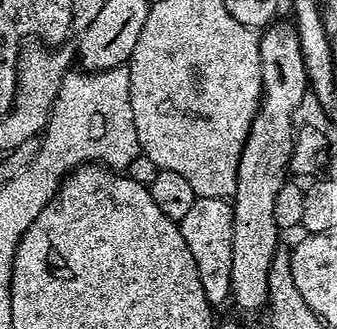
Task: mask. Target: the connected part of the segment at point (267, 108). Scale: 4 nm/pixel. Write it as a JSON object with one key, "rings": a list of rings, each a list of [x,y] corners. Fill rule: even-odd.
{"rings":[[[275,20],[259,34],[263,97],[259,113],[251,125],[251,132],[243,145],[233,205],[233,280],[231,298],[243,310],[262,311],[267,305],[269,292],[269,264],[273,264],[275,251],[280,249],[281,232],[273,220],[273,207],[277,194],[289,181],[291,154],[295,150],[295,113],[309,94],[305,60],[299,33],[294,21]]]}

